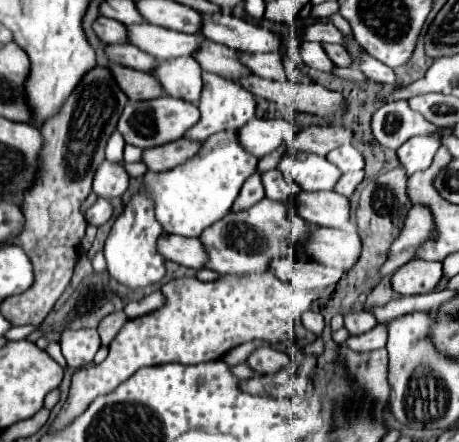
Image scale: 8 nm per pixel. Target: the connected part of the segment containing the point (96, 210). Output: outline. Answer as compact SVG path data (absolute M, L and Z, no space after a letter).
M100 197L100 199L86 211L86 215L84 215L86 223L88 223L88 225L94 225L94 227L104 225L110 217L112 217L112 205L110 205L108 199L102 199L102 197Z

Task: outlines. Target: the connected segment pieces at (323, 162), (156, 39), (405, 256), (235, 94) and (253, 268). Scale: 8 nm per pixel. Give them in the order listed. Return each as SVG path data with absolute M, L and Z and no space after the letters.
M288 151L278 163L286 181L296 183L302 191L330 191L340 179L338 167L328 163L326 157L304 151Z
M140 23L138 27L126 27L126 31L130 31L130 43L142 47L142 51L150 55L156 55L156 59L192 55L204 41L202 35L188 35L172 29L162 29L150 23Z
M412 207L406 215L406 223L402 225L402 231L398 233L398 239L394 239L394 245L390 245L388 257L380 267L380 277L392 275L398 267L414 259L414 251L422 245L424 239L430 237L430 231L434 229L432 213L426 207Z
M202 71L202 99L200 99L200 115L202 119L184 135L186 139L194 139L194 141L206 141L210 135L220 133L220 131L238 131L238 127L242 127L246 121L250 121L254 117L254 95L248 93L246 89L242 89L240 85L236 85L230 79L224 79L216 73L208 73Z
M262 199L250 209L228 213L214 225L206 227L200 235L200 243L208 253L206 269L218 271L220 275L234 275L234 273L258 273L268 271L268 263L282 253L294 253L294 245L304 241L308 235L308 223L298 217L286 215L288 205L282 201Z

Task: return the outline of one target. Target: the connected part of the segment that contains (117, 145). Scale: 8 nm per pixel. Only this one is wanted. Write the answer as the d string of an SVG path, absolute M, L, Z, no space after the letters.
M116 131L112 133L108 145L106 145L106 159L112 163L120 163L122 161L122 149L124 149L124 139L122 135Z

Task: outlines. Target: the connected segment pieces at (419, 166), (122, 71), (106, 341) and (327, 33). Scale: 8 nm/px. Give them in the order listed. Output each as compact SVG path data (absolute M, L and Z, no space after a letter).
M438 133L408 139L398 149L398 159L400 159L400 165L406 169L406 175L410 177L418 171L428 169L438 147L440 147L440 135Z
M108 63L108 67L110 67L110 73L114 75L118 87L122 87L122 91L126 93L126 97L130 101L148 101L148 99L162 95L160 83L150 73L122 67L116 63Z
M124 311L118 313L110 313L106 319L102 319L102 323L98 325L98 329L102 329L102 345L110 345L110 341L116 337L116 333L124 327L124 323L128 321Z
M318 21L300 31L302 41L318 41L318 43L344 43L342 33L330 21Z

